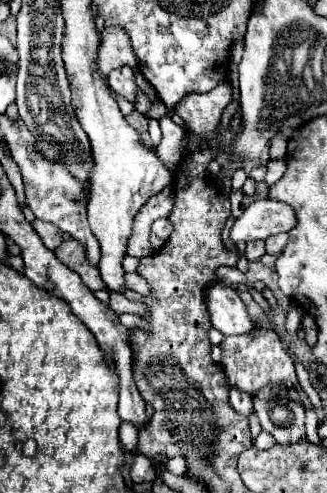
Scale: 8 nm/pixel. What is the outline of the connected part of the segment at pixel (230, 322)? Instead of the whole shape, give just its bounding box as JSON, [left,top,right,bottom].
[205,283,253,335]

